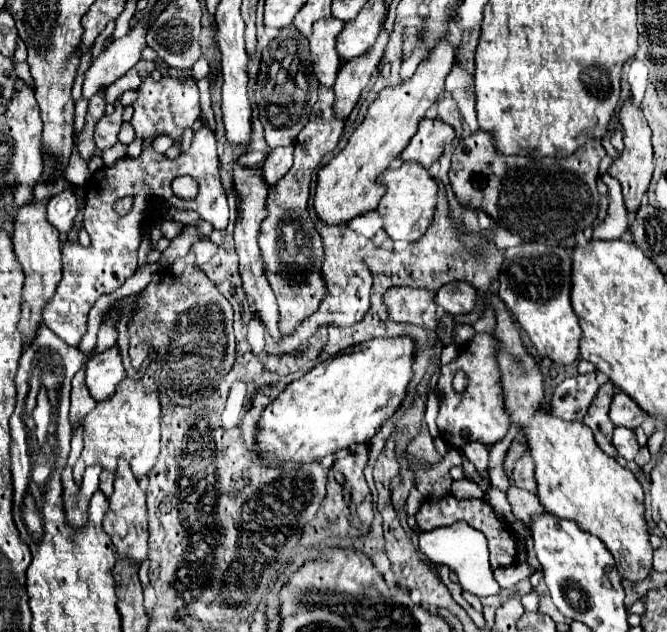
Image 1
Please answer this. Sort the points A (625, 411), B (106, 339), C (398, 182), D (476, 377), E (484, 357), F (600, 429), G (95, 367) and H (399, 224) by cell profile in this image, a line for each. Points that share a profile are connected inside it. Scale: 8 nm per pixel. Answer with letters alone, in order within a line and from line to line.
A
B
C H
D E
F
G

